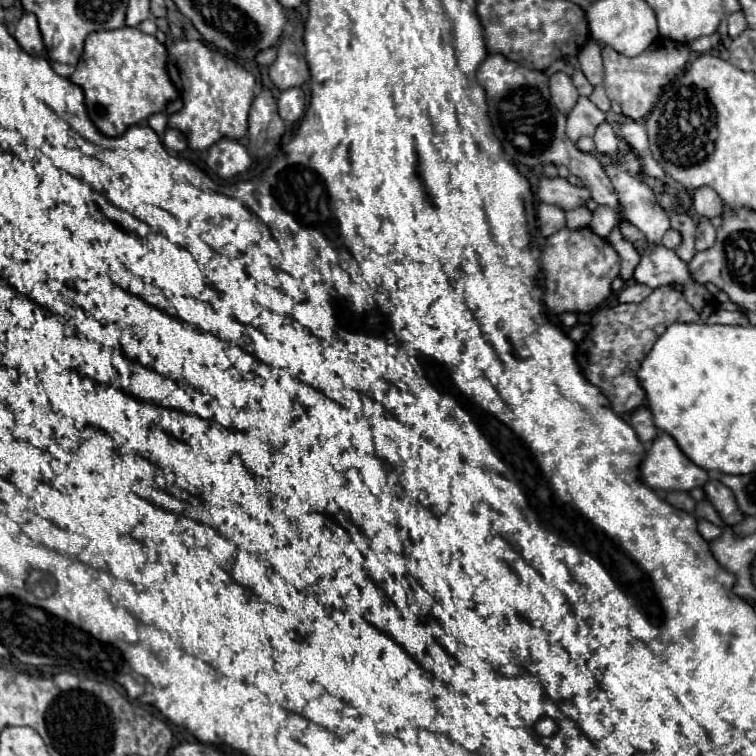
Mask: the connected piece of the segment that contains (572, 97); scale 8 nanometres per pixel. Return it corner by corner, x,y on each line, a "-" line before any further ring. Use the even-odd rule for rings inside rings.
557,72
549,80
549,88
551,88
551,98
553,98
553,104
557,106
557,110
561,110
561,114
569,114
569,110
573,110
577,98
579,98
577,88
573,86
571,78
563,72

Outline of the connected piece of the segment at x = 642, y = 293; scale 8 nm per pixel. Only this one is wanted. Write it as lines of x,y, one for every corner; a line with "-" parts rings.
631,284
619,292
619,302
641,302
645,300
653,290
645,284

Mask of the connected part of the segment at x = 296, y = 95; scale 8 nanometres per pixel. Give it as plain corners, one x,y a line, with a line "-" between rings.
289,88
279,96
279,114
287,122
297,122
305,112
305,92
301,88

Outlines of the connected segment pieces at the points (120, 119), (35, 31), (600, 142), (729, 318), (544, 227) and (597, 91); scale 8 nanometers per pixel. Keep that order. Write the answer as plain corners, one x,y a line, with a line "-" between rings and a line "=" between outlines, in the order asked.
125,26
125,28
117,28
117,30
93,32
87,36
85,50
75,68
75,74
71,76
71,82
75,82
77,86
83,88
89,118
97,126
99,132
103,132
105,136
121,136
129,126
139,124
141,120
147,120
151,114
163,112
165,106
179,96
173,82
167,76
165,62
167,62
165,46
161,42
157,42
155,36
143,34
139,28
=
25,12
15,28
15,40
27,54
41,54
43,52
43,38
37,26
37,18
31,12
=
603,122
603,124
597,128
593,140
595,140
597,152
599,152
601,156
615,156
615,154
617,154
619,138
617,138
617,134
615,134
615,130
613,130
611,124
=
717,310
715,314
709,316
707,322
709,324
739,324
739,326
749,324
749,320
743,312
727,312
727,310
=
541,204
537,216
539,216
539,230
541,230
541,234
545,238
555,234
557,230
565,228
565,212
561,208
557,208
557,206
=
595,86
593,92
591,92
591,96
589,96
589,100
591,100
599,110
603,110
603,112
609,110
609,98
607,98
603,86

